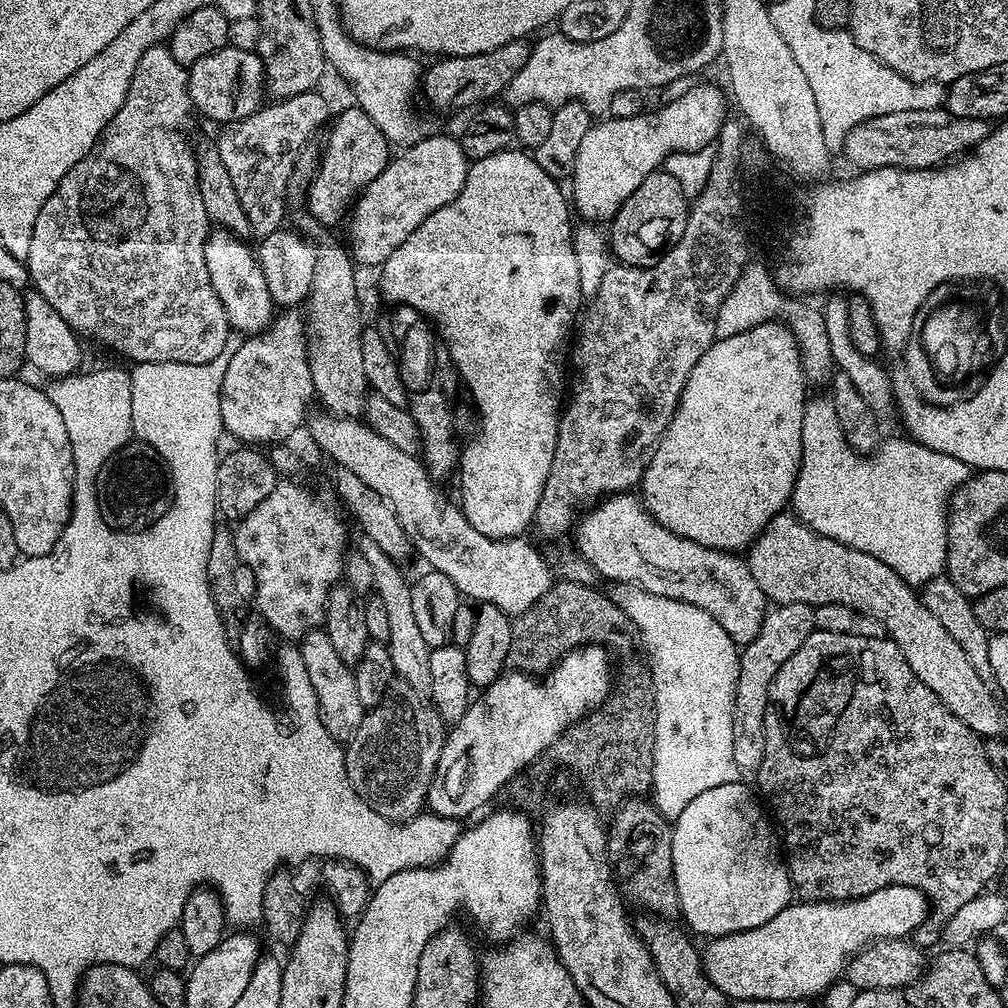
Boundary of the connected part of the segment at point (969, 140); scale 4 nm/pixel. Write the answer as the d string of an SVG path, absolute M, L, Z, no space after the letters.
M944 106L934 110L904 110L875 116L854 126L844 139L842 156L856 170L866 172L875 168L935 168L976 149L989 131L989 121L958 118L958 114L950 114Z

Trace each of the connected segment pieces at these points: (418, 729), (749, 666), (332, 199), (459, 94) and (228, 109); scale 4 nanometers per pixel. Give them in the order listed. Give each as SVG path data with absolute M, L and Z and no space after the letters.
M403 682L397 685L383 702L365 711L358 730L344 748L344 761L357 794L378 814L403 822L425 811L428 787L442 754L446 725L421 693Z
M781 604L773 607L764 617L762 630L758 638L743 645L740 652L740 673L736 683L734 698L734 762L738 762L741 773L752 774L762 766L762 758L766 754L766 706L770 686L774 682L774 674L806 642L808 635L816 628L816 614L810 604Z
M351 106L331 125L328 145L324 148L324 157L318 160L318 167L307 185L308 208L313 221L318 224L336 224L344 207L351 205L382 170L386 170L390 159L390 145L382 130L360 109Z
M511 40L484 54L452 56L437 59L422 76L422 94L440 110L469 108L487 103L494 96L499 97L509 82L525 65L531 52L531 45L525 40Z
M231 46L214 50L214 54L198 58L198 62L188 68L188 93L193 109L208 120L217 120L217 125L232 124L246 118L257 112L266 100L262 58L256 51L238 50Z

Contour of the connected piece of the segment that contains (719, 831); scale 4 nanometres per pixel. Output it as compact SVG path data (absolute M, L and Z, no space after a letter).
M744 782L714 786L714 790L702 790L702 794L698 794L698 798L694 798L694 802L690 802L690 806L686 806L686 810L682 810L674 822L672 869L680 903L679 915L684 916L683 923L697 937L715 938L742 930L754 930L754 926L770 922L774 914L793 903L794 889L792 877L788 875L788 865L781 849L780 852L776 849L776 840L772 837L773 825L757 793L753 789L752 792Z

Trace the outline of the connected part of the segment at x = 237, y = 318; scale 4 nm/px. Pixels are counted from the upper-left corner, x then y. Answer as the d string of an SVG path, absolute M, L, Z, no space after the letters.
M227 230L209 231L206 242L206 270L210 270L210 282L218 302L226 310L229 329L241 334L255 334L264 331L274 319L274 301L267 289L266 278L257 260L257 253L244 245L241 237Z

